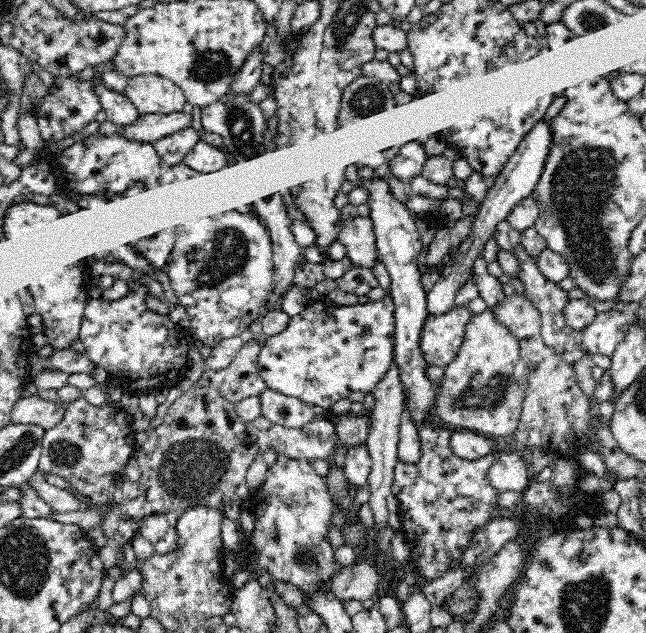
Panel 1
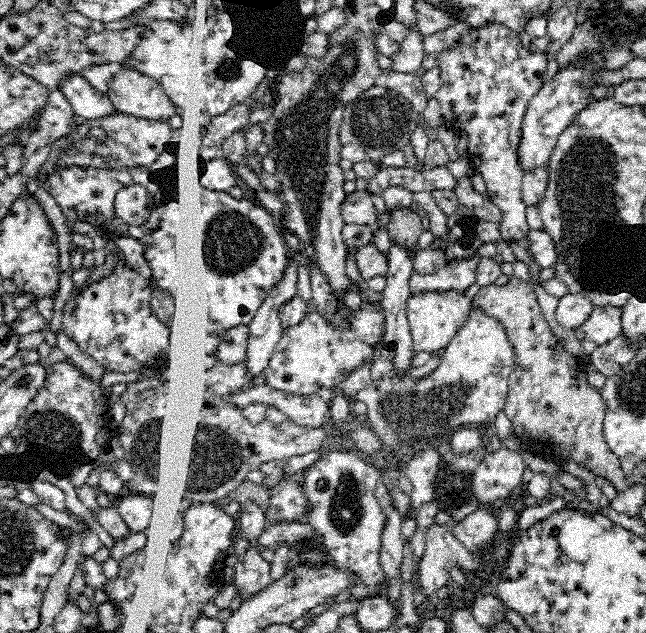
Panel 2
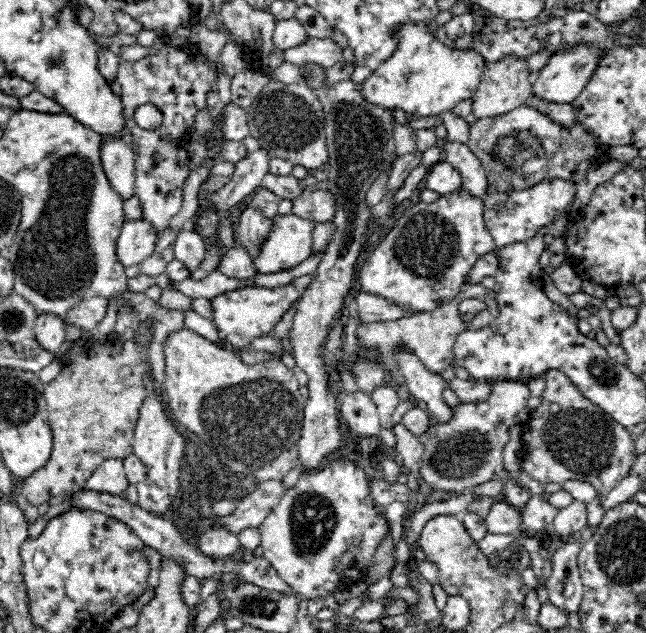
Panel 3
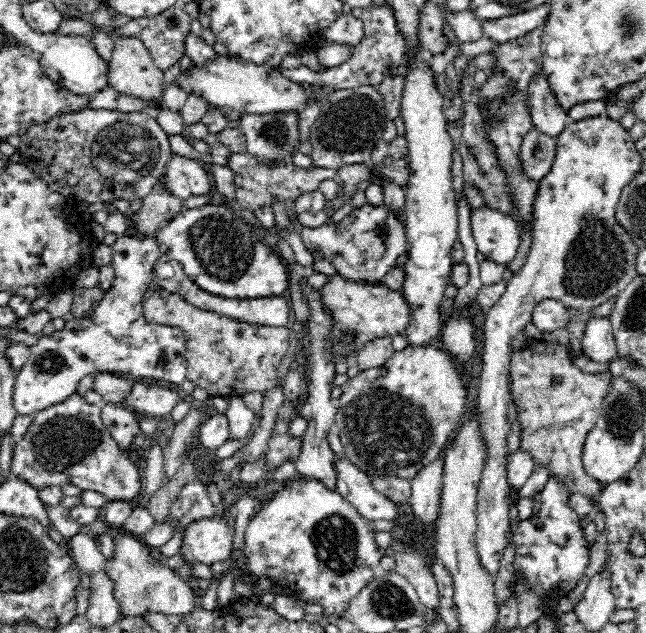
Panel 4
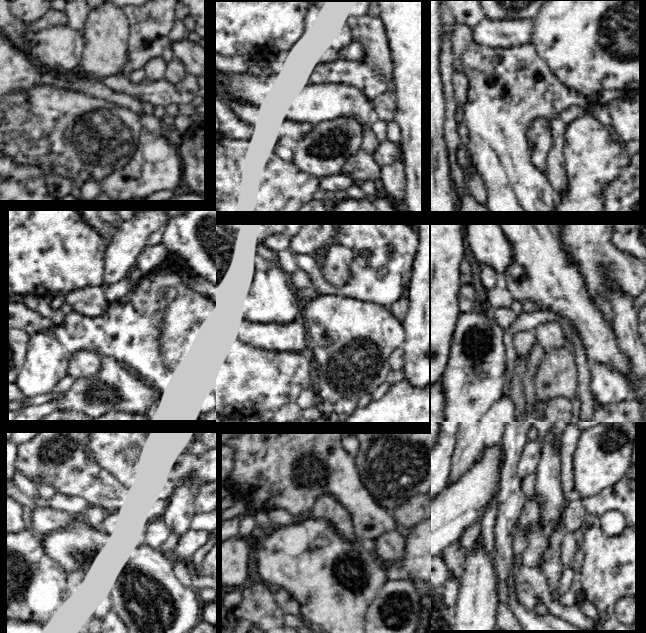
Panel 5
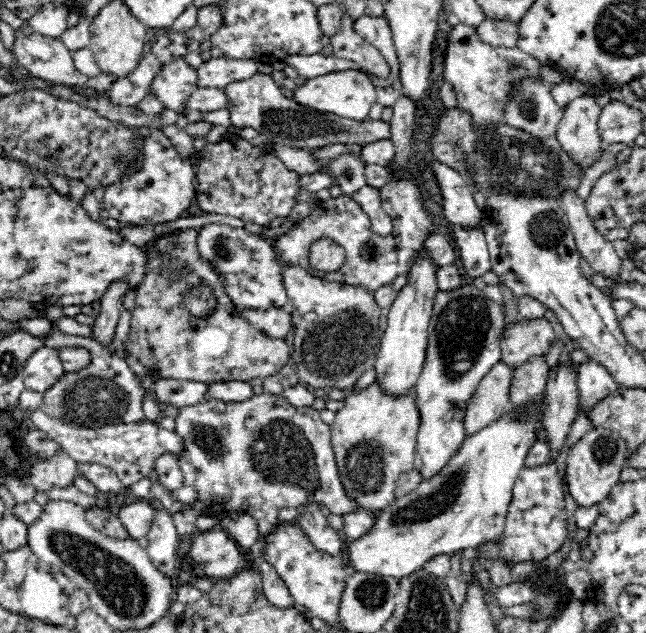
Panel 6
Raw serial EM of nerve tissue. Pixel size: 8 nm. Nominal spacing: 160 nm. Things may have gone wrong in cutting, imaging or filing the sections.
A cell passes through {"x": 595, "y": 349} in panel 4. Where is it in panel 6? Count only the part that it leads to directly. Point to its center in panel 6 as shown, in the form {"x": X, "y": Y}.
{"x": 595, "y": 382}

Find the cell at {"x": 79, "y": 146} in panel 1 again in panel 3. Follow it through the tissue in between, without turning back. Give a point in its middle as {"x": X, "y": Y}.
{"x": 518, "y": 215}

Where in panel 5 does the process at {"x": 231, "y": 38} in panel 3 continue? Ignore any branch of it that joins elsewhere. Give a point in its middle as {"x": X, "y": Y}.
{"x": 373, "y": 76}

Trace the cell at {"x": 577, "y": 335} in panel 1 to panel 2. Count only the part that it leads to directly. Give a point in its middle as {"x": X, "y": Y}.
{"x": 487, "y": 79}

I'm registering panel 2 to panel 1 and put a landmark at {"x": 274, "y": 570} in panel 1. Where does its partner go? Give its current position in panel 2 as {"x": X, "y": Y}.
{"x": 276, "y": 557}

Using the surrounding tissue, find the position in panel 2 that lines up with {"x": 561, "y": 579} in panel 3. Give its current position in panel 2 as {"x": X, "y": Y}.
{"x": 72, "y": 577}

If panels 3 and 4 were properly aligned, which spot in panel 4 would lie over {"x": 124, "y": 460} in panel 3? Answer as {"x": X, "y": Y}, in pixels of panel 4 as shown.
{"x": 521, "y": 460}

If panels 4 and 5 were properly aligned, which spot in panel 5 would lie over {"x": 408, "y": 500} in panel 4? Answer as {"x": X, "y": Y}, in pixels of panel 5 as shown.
{"x": 424, "y": 516}

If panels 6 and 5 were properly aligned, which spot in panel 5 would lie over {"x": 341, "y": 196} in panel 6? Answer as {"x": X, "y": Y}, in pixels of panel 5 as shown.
{"x": 340, "y": 202}

